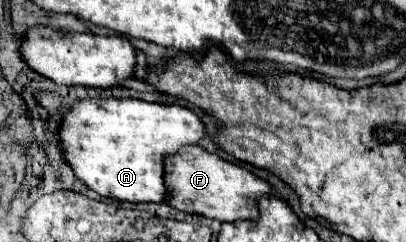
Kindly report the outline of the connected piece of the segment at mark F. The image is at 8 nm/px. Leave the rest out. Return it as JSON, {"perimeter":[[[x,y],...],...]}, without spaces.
{"perimeter":[[[183,147],[177,155],[169,155],[165,159],[165,179],[167,187],[171,187],[171,195],[167,197],[169,205],[185,213],[199,213],[217,219],[221,223],[259,219],[259,199],[277,193],[265,179],[201,147]]]}

